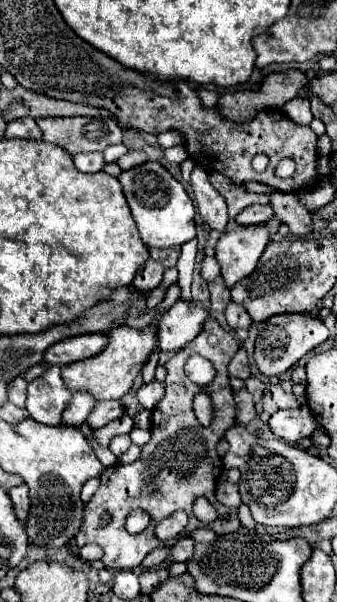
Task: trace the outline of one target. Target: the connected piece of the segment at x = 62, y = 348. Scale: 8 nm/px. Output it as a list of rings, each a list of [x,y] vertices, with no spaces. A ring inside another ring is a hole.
[[[81,334],[81,336],[71,336],[65,340],[59,340],[47,348],[43,354],[43,362],[47,364],[69,364],[75,360],[83,360],[89,356],[95,356],[103,350],[107,342],[107,336],[103,334]]]

